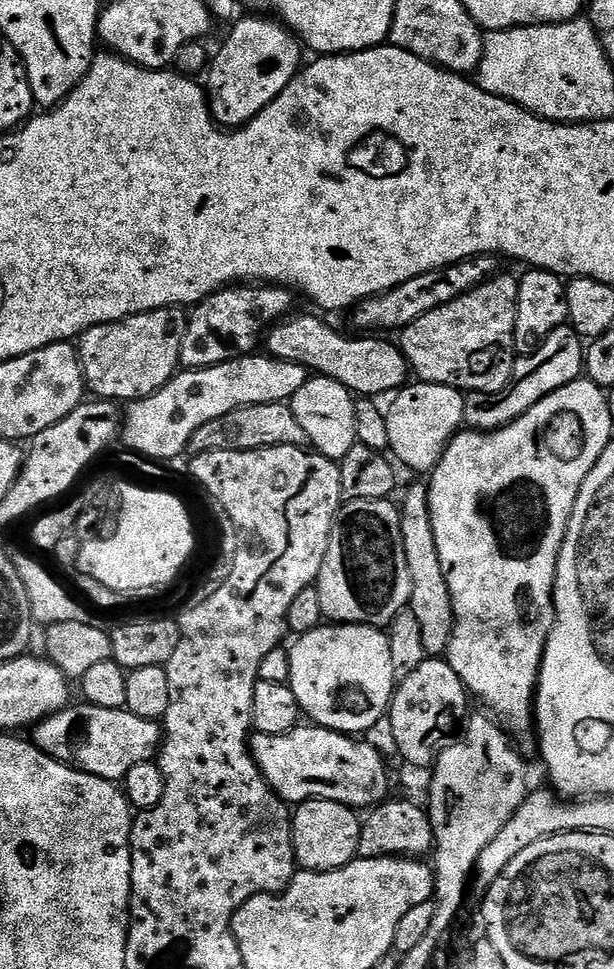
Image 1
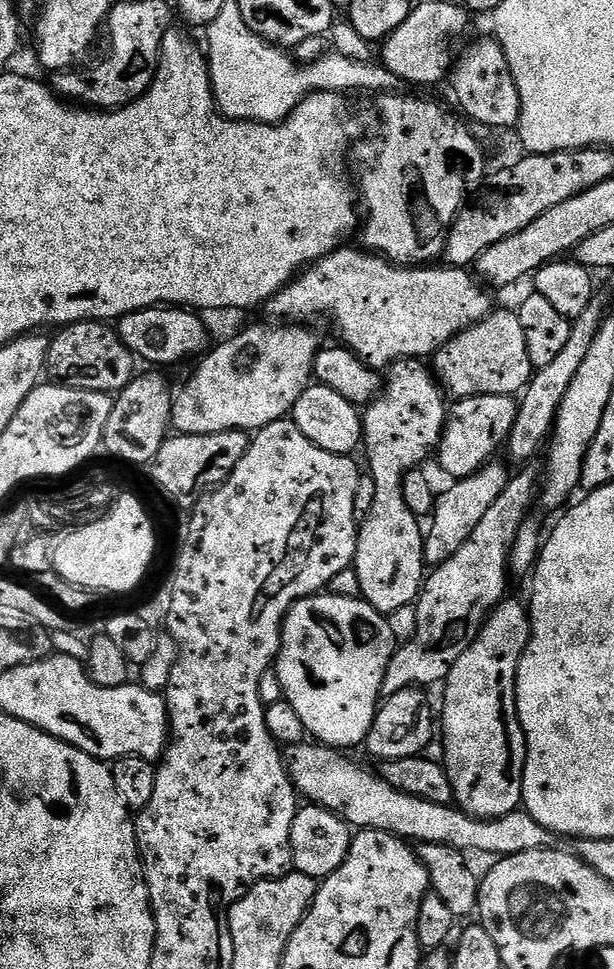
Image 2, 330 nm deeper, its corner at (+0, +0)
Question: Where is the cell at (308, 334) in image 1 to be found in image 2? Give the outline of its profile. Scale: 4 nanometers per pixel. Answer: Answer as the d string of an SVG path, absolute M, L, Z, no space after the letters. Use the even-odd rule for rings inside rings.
M179 306L143 308L120 317L120 340L137 361L145 360L148 366L180 364L191 356L199 357L209 351L208 328L196 316L199 315L195 311Z

